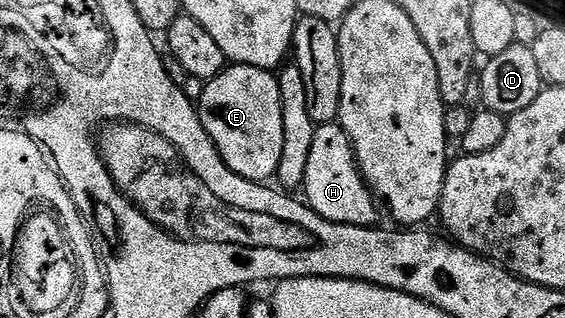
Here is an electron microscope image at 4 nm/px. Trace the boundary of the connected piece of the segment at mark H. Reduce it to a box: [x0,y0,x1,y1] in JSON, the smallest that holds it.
[302,124,377,226]

